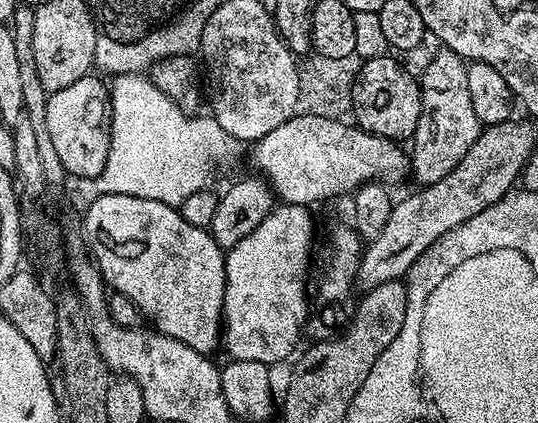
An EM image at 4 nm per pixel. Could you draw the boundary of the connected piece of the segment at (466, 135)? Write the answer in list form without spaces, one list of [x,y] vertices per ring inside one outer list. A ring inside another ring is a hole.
[[[440,47],[433,55],[432,62],[424,69],[424,74],[419,74],[420,83],[420,114],[418,115],[418,127],[410,138],[410,173],[416,176],[416,185],[423,187],[434,184],[443,176],[446,176],[453,167],[463,158],[470,147],[474,146],[478,139],[482,126],[478,115],[474,115],[474,106],[470,104],[470,86],[466,79],[468,65],[464,58],[459,57],[454,51]]]

